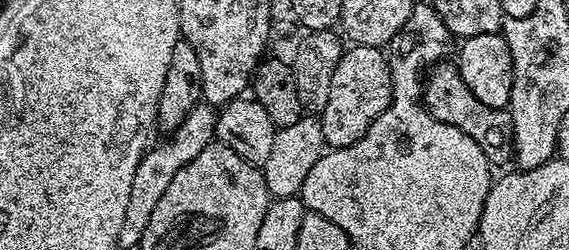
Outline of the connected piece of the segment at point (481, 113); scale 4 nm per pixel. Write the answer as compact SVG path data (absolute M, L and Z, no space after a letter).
M448 61L437 62L426 75L422 99L425 108L430 112L430 116L434 116L434 120L442 120L442 124L450 124L466 132L466 136L470 136L470 140L474 140L474 144L482 148L493 167L504 168L500 166L506 165L507 162L509 165L514 158L512 113L507 108L499 110L490 108L490 104L482 104L482 100L478 100L478 96L474 96L474 92L466 88L466 80L460 78L459 65L455 61Z

